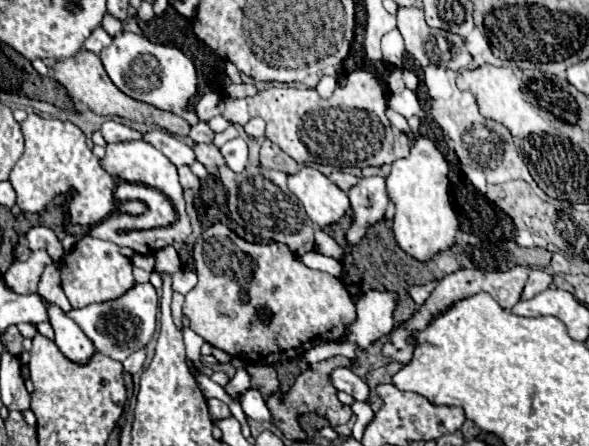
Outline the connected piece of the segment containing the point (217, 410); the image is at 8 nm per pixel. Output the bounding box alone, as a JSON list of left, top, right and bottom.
[208,398,230,420]

